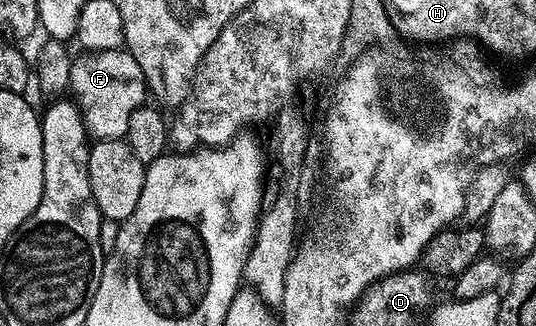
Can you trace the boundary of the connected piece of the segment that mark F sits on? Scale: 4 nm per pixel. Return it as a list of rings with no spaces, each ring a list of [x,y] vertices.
[[[125,49],[77,56],[72,65],[68,91],[80,109],[87,132],[95,140],[125,139],[132,113],[136,113],[136,109],[148,99],[144,73],[140,65],[136,65],[136,57],[132,57]]]

